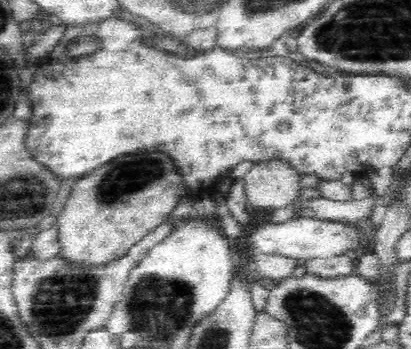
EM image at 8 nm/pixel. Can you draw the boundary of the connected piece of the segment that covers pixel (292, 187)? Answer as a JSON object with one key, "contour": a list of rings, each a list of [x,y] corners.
{"contour":[[[288,159],[259,160],[243,177],[250,209],[258,212],[287,208],[299,197],[300,173]]]}

